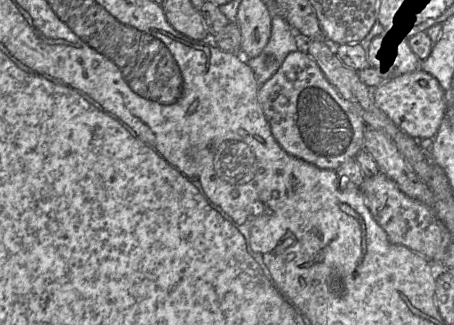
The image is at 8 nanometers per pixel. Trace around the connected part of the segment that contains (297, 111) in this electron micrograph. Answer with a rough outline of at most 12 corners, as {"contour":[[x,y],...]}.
{"contour":[[305,50],[259,87],[289,155],[335,171],[366,124]]}

